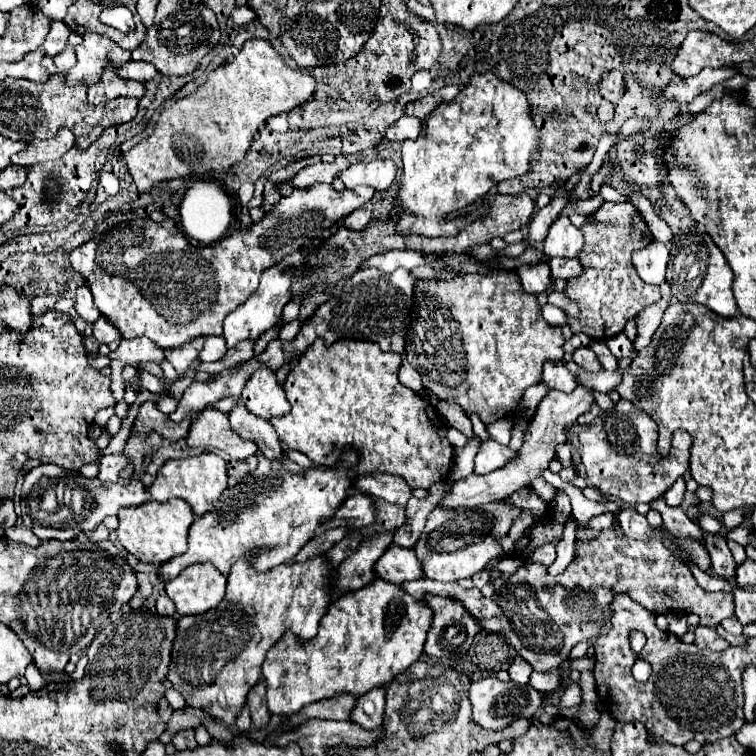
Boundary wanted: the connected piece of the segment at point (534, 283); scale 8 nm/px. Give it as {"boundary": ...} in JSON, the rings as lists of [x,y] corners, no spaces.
{"boundary":[[[547,262],[533,264],[533,266],[519,266],[519,268],[515,268],[515,274],[521,278],[521,288],[527,294],[545,292],[547,286],[551,286],[555,282],[551,278],[551,270],[549,270]]]}

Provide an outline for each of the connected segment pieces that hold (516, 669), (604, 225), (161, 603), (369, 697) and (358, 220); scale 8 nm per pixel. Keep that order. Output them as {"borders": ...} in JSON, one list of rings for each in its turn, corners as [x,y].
{"borders":[[[[515,658],[515,662],[511,664],[511,668],[509,668],[509,676],[511,676],[511,680],[515,682],[515,684],[527,684],[529,682],[529,676],[531,676],[531,666],[527,664],[527,662],[523,662],[523,658]]],[[[605,202],[589,218],[589,222],[581,226],[581,232],[585,236],[585,244],[579,254],[583,272],[581,276],[567,280],[563,290],[563,294],[579,306],[579,318],[567,316],[567,324],[573,334],[583,332],[593,340],[607,340],[623,332],[629,318],[635,318],[641,310],[661,300],[659,286],[645,284],[631,264],[633,250],[647,246],[653,236],[635,206],[613,202]]],[[[161,594],[161,596],[157,598],[157,612],[163,614],[163,616],[175,616],[175,614],[177,614],[177,612],[175,612],[175,604],[173,604],[165,594]]],[[[385,688],[371,690],[371,694],[365,694],[355,702],[349,720],[365,730],[375,730],[383,722],[383,706],[385,706]]],[[[359,208],[355,214],[351,214],[345,222],[343,222],[343,226],[351,226],[351,228],[363,228],[371,218],[369,216],[365,216],[367,214],[367,210],[365,208]]]]}

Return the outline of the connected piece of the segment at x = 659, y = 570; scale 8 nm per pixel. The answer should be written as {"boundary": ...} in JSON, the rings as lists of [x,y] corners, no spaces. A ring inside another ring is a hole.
{"boundary":[[[613,528],[601,532],[601,536],[589,544],[575,542],[575,558],[563,574],[549,576],[547,566],[527,562],[509,576],[509,580],[501,584],[501,590],[491,598],[483,598],[477,588],[465,590],[457,584],[439,584],[427,578],[403,582],[401,588],[417,600],[423,600],[425,594],[433,592],[463,602],[483,630],[503,634],[517,654],[535,670],[557,668],[575,644],[599,636],[605,626],[605,614],[611,610],[613,594],[619,592],[631,594],[635,602],[653,614],[697,614],[703,626],[717,626],[721,620],[731,618],[735,610],[731,594],[703,590],[691,570],[669,554],[659,538],[617,538]],[[527,640],[535,640],[535,648],[531,648]]]}

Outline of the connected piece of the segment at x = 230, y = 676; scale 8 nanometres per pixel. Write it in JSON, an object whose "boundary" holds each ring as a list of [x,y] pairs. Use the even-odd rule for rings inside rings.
{"boundary":[[[315,556],[303,564],[275,566],[275,570],[267,570],[263,574],[251,570],[251,562],[235,562],[227,578],[227,594],[215,610],[197,616],[175,618],[177,636],[173,640],[171,664],[167,672],[167,678],[171,680],[173,688],[183,694],[189,706],[201,708],[225,724],[235,724],[241,708],[245,706],[247,692],[261,678],[261,664],[265,660],[267,650],[277,644],[285,632],[293,632],[301,644],[315,638],[319,620],[323,618],[331,602],[331,572],[333,568],[327,566],[327,560],[323,556]]]}

